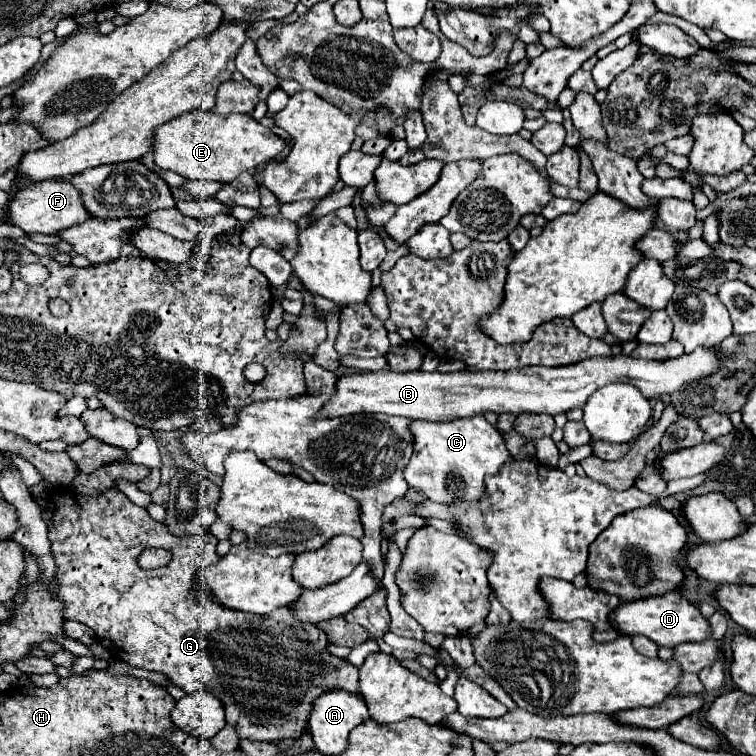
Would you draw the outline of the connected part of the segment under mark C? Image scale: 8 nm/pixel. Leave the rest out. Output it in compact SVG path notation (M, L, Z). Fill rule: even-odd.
M473 415L445 423L411 421L413 459L407 463L403 477L409 489L425 493L435 503L475 501L485 491L483 477L493 475L509 459L509 451L497 427L485 421L483 415Z

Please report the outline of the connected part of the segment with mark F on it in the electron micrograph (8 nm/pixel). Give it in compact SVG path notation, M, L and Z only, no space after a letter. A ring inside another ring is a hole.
M41 181L13 193L7 205L7 217L11 225L17 225L25 233L55 235L67 227L85 223L89 219L89 213L83 207L81 193L69 181Z

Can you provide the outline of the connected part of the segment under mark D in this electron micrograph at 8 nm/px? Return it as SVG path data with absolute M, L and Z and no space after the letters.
M679 591L621 603L611 613L611 625L617 633L623 633L627 637L643 635L661 647L673 647L673 645L681 645L689 641L703 641L711 633L709 623L701 615L701 611L695 605L691 605Z

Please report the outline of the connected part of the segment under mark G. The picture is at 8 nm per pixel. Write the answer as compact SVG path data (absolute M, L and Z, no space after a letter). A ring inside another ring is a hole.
M51 487L49 497L53 499L49 541L57 565L51 591L65 605L63 617L81 621L93 629L99 643L107 647L115 659L139 669L163 673L185 693L195 693L199 689L211 691L223 703L227 723L235 723L239 737L251 741L297 739L307 727L311 701L315 697L337 685L351 693L359 693L359 669L345 659L329 655L325 649L325 633L319 633L315 625L301 625L289 607L279 607L265 617L253 617L189 597L189 593L193 593L193 573L203 565L219 561L215 553L217 539L211 533L185 539L173 537L165 533L165 525L151 519L143 507L133 505L117 489L87 497L69 487ZM147 547L167 549L171 561L159 569L141 569L137 559ZM319 679L333 679L333 687L313 685L319 683Z

